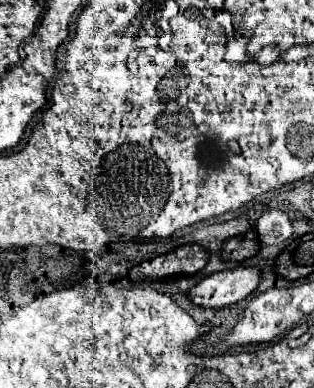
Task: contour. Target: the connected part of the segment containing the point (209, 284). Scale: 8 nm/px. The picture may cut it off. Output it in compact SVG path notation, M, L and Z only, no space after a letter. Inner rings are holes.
M232 268L232 270L222 270L214 272L208 278L200 280L194 288L188 290L188 300L196 306L204 308L222 308L240 302L246 298L260 280L260 270L258 268Z

